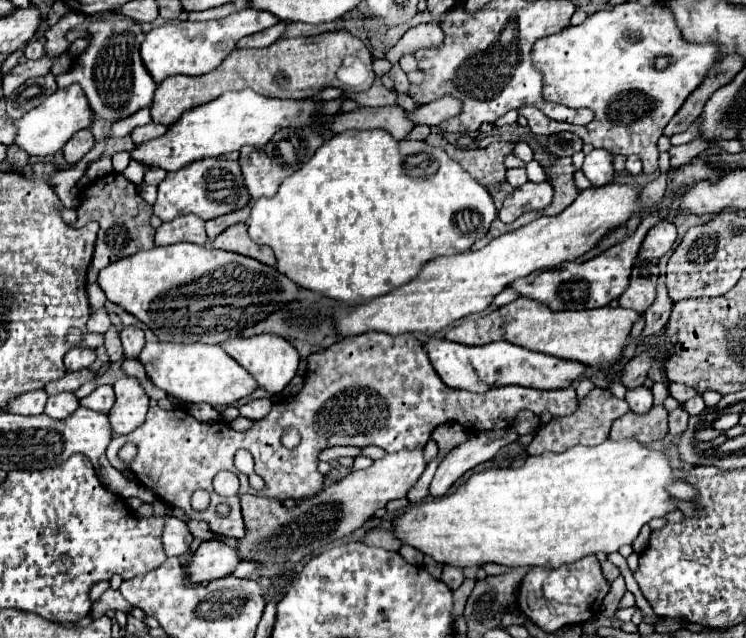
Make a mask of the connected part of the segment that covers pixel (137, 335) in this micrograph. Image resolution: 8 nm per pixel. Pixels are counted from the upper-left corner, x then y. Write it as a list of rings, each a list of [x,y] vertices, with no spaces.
[[[123,327],[121,341],[123,341],[125,359],[135,359],[145,345],[145,337],[143,337],[143,331],[139,327]]]

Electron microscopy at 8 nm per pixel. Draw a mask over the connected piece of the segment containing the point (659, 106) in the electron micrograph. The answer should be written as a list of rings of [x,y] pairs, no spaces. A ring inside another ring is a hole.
[[[627,1],[615,5],[613,9],[589,15],[579,27],[567,27],[561,33],[543,37],[533,47],[533,61],[543,71],[543,97],[547,97],[547,101],[555,101],[567,107],[593,109],[595,119],[585,127],[577,127],[565,121],[549,119],[533,105],[521,107],[519,113],[527,117],[529,129],[537,135],[571,131],[577,133],[583,139],[583,143],[591,143],[597,149],[607,149],[613,155],[615,153],[625,157],[633,153],[639,155],[639,159],[643,161],[643,171],[653,173],[657,171],[657,159],[659,159],[657,139],[663,135],[663,127],[679,111],[683,101],[703,83],[707,73],[715,67],[717,53],[721,53],[721,49],[715,43],[699,45],[685,41],[681,29],[673,19],[673,11],[667,5],[655,3],[643,7],[637,1]],[[659,57],[669,59],[669,65],[665,69],[655,67],[655,61]]]

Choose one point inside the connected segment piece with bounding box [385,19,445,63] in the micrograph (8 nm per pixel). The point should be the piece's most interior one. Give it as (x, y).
(429, 35)

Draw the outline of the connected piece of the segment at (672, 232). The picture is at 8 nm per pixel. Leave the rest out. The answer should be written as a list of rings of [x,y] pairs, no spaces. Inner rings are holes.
[[[659,221],[645,237],[641,249],[639,249],[639,257],[641,259],[659,259],[663,257],[675,243],[677,239],[677,227],[671,221]]]

